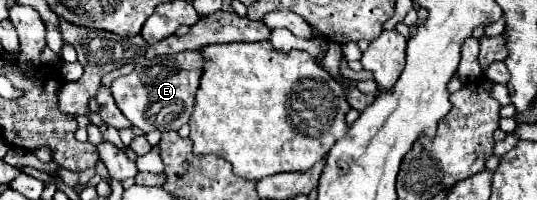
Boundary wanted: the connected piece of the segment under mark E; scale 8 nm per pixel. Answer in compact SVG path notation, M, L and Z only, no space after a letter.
M185 51L175 53L173 57L165 57L165 67L161 65L161 59L139 63L133 73L113 81L113 99L121 113L143 133L177 131L189 121L193 113L193 95L197 93L197 85L201 81L201 65L201 51Z

